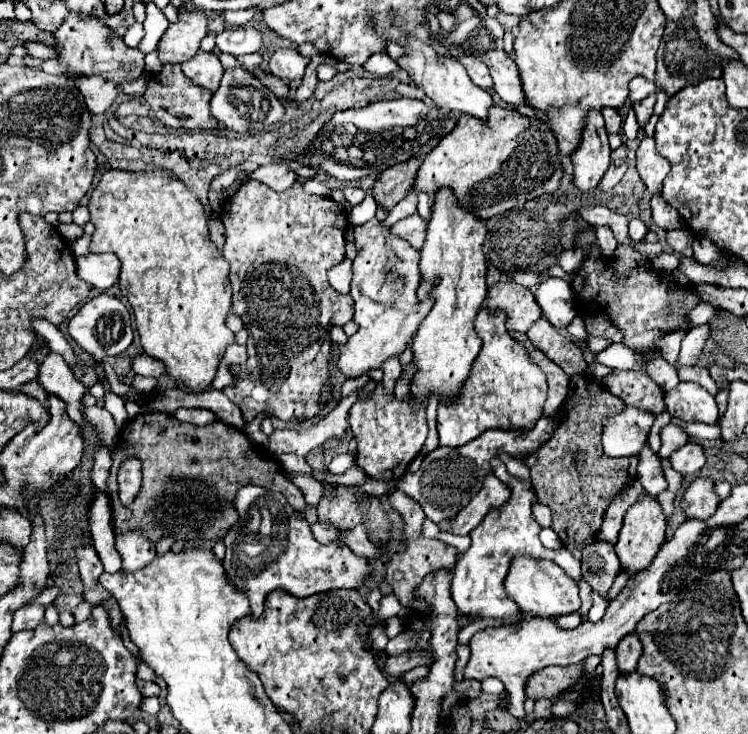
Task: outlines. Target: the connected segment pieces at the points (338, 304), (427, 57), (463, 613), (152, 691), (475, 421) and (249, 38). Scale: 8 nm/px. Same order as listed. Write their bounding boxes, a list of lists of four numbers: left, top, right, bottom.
[[222,181,354,421],[398,41,494,121],[452,459,582,625],[136,679,160,697],[438,309,546,447],[216,27,262,55]]

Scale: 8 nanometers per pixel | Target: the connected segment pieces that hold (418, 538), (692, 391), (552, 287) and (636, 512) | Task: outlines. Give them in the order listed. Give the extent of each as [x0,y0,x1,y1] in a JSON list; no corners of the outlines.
[[386,489,456,607],[666,383,718,425],[534,277,578,327],[614,495,666,577]]

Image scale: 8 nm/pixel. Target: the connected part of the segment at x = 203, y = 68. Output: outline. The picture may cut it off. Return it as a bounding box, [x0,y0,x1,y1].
[182,49,224,91]

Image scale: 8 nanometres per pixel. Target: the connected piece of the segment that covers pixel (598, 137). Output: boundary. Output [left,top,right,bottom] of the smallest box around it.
[572,111,610,191]

